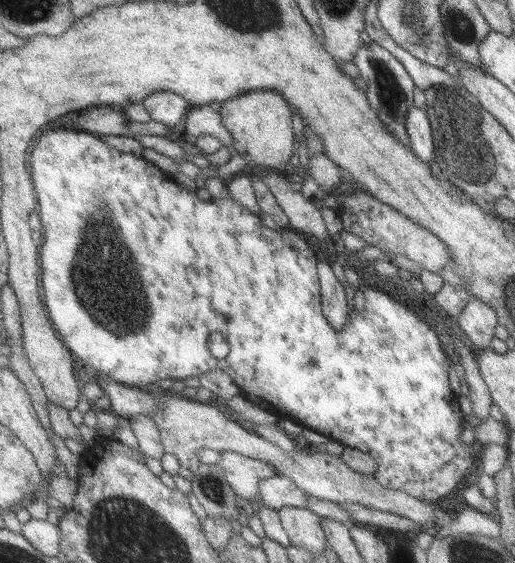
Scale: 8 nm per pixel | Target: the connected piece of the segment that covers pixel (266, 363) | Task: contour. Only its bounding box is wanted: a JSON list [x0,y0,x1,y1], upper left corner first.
[31,127,479,503]

